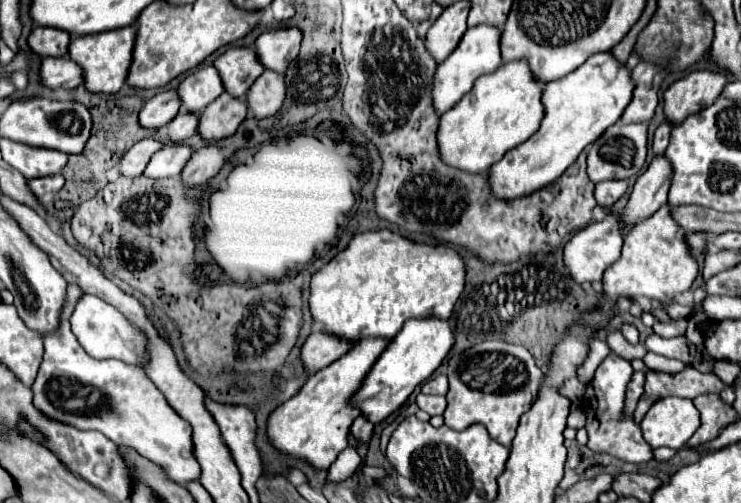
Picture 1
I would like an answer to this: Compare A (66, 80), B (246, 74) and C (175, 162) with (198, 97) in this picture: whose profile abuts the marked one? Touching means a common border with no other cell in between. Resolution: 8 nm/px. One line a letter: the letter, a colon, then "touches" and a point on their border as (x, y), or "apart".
A: apart
B: touches (219, 76)
C: apart

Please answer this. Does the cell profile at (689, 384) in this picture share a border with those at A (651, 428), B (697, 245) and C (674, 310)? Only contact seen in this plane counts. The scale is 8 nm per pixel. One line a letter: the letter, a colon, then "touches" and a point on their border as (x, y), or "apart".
A: touches (665, 397)
B: apart
C: apart

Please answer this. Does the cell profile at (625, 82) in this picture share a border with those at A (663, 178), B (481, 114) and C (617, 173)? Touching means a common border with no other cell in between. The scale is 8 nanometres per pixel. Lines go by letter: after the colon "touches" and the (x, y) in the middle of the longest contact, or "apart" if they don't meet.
A: apart
B: touches (531, 134)
C: touches (601, 134)

